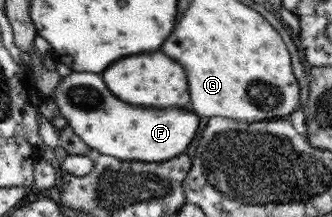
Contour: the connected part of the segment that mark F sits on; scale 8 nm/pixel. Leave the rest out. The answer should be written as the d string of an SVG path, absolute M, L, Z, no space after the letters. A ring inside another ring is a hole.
M72 71L62 77L52 93L54 104L94 154L108 155L134 163L159 163L184 154L194 133L198 131L198 117L182 109L142 109L116 99L96 73Z

